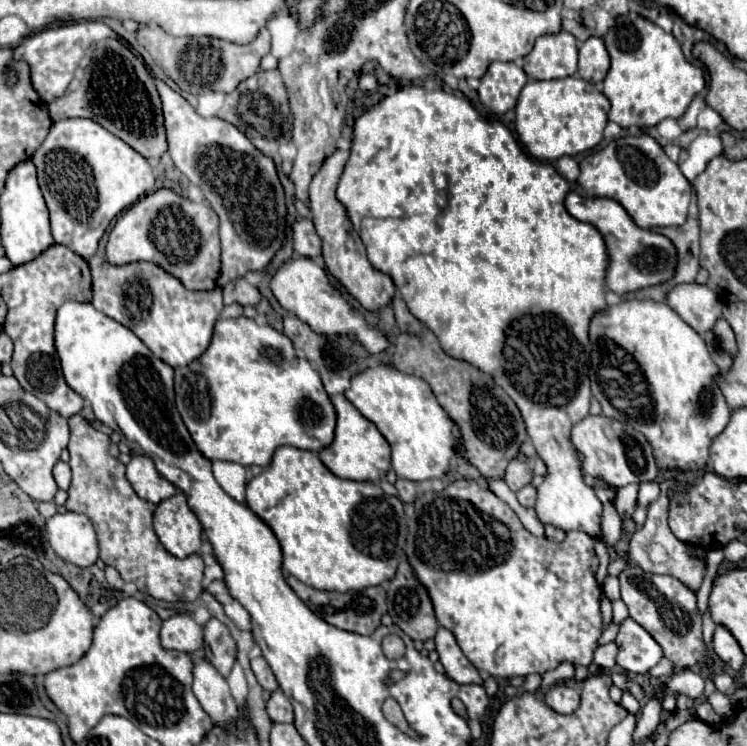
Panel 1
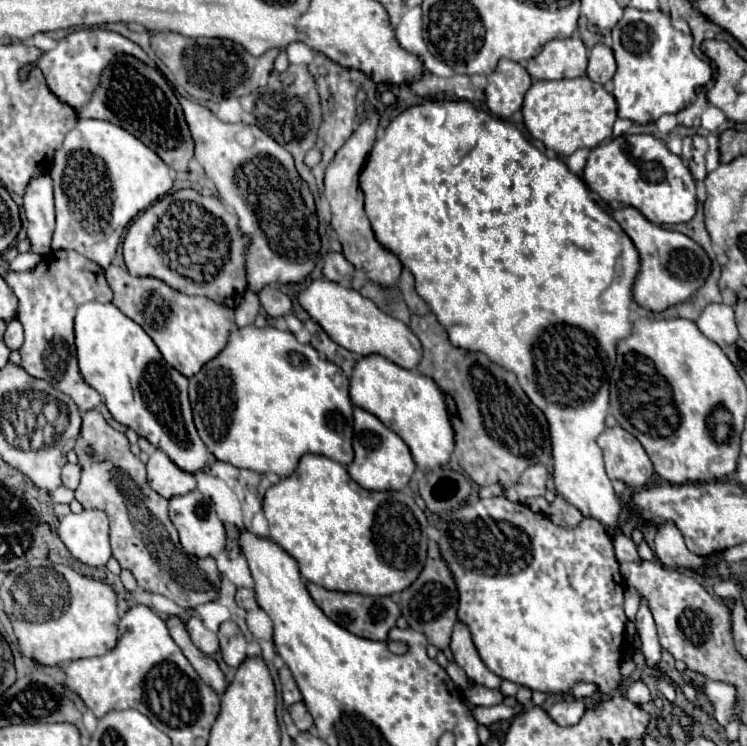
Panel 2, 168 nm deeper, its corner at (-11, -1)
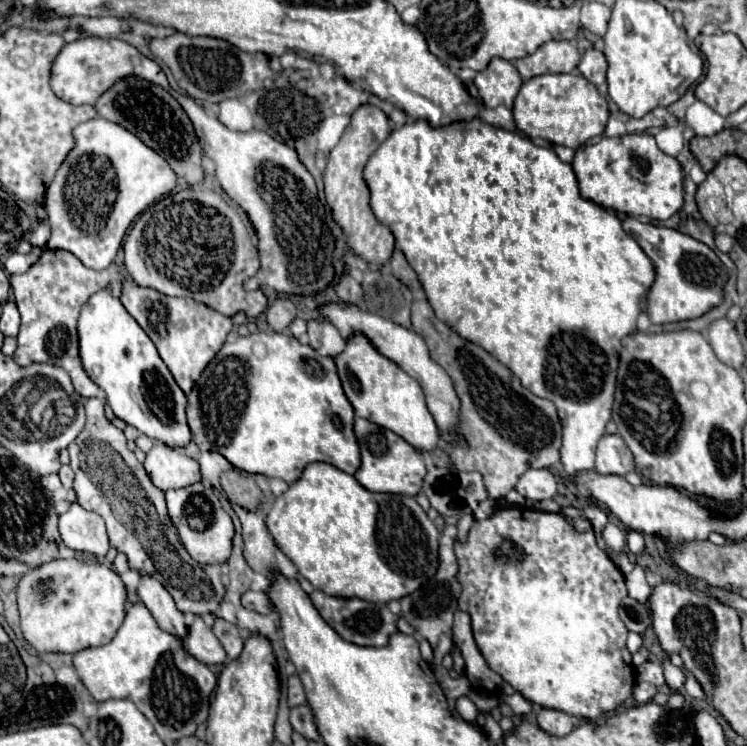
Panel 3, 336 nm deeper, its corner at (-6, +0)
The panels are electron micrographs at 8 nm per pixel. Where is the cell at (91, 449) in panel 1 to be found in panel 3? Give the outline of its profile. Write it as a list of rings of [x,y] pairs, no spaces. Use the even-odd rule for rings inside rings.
[[[98,397],[86,401],[86,427],[68,445],[70,467],[76,473],[74,491],[78,493],[78,503],[86,511],[104,517],[110,545],[128,555],[132,569],[156,577],[182,613],[214,613],[226,593],[220,565],[202,565],[186,553],[170,523],[164,493],[150,481],[142,463],[136,461],[124,433],[106,419],[104,405],[106,401]]]

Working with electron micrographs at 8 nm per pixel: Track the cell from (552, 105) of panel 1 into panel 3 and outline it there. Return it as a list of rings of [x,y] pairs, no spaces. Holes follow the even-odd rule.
[[[580,73],[566,75],[538,75],[522,83],[514,99],[514,121],[516,127],[528,137],[542,137],[554,145],[566,145],[578,149],[586,141],[600,137],[608,121],[608,103],[598,89],[586,81]]]

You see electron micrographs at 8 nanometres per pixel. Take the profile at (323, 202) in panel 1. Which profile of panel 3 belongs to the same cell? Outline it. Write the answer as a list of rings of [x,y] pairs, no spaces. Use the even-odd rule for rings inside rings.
[[[370,103],[360,105],[352,113],[352,121],[346,127],[342,139],[330,151],[328,165],[326,165],[326,171],[324,171],[326,201],[332,207],[332,217],[344,229],[350,249],[356,255],[364,257],[370,263],[372,271],[378,271],[386,261],[390,261],[392,251],[394,251],[394,235],[386,225],[382,225],[374,217],[374,213],[370,209],[370,191],[368,191],[368,185],[362,177],[362,171],[364,171],[364,165],[366,165],[368,157],[378,149],[378,145],[390,133],[392,133],[392,129],[390,129],[388,117],[380,107],[370,105]]]

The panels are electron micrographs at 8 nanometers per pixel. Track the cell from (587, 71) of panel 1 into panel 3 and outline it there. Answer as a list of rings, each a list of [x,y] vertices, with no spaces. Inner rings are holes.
[[[592,47],[592,49],[588,49],[588,51],[584,53],[584,57],[582,57],[580,65],[578,65],[578,71],[580,71],[590,83],[600,85],[600,83],[606,81],[606,67],[608,67],[608,63],[606,63],[604,53]]]

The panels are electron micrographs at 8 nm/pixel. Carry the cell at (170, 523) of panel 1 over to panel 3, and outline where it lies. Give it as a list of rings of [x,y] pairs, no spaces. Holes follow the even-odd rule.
[[[194,483],[190,487],[170,489],[166,491],[166,503],[168,503],[170,521],[176,527],[182,545],[186,547],[186,551],[190,553],[194,561],[204,563],[204,565],[228,561],[232,553],[234,525],[232,525],[230,515],[220,505],[212,487],[206,487],[204,483]]]

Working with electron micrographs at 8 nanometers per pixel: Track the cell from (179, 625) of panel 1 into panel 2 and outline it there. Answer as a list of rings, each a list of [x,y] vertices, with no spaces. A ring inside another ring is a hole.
[[[189,618],[185,622],[187,632],[191,636],[191,642],[203,652],[203,654],[213,654],[219,650],[219,640],[213,630],[209,630],[199,618]]]

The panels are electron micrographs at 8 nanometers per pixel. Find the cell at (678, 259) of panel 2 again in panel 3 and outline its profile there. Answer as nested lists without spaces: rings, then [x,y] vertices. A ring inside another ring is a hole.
[[[626,217],[622,225],[624,231],[638,241],[656,267],[656,281],[646,295],[646,313],[652,323],[662,325],[698,319],[724,301],[724,285],[730,277],[730,271],[708,245],[676,229],[656,227],[652,223],[644,225],[634,217]]]

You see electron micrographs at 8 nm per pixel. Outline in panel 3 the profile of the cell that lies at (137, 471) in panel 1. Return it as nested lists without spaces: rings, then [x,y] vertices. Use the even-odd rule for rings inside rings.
[[[160,441],[146,453],[144,467],[152,483],[162,491],[194,485],[202,477],[198,461],[184,455],[180,447],[168,447]]]

